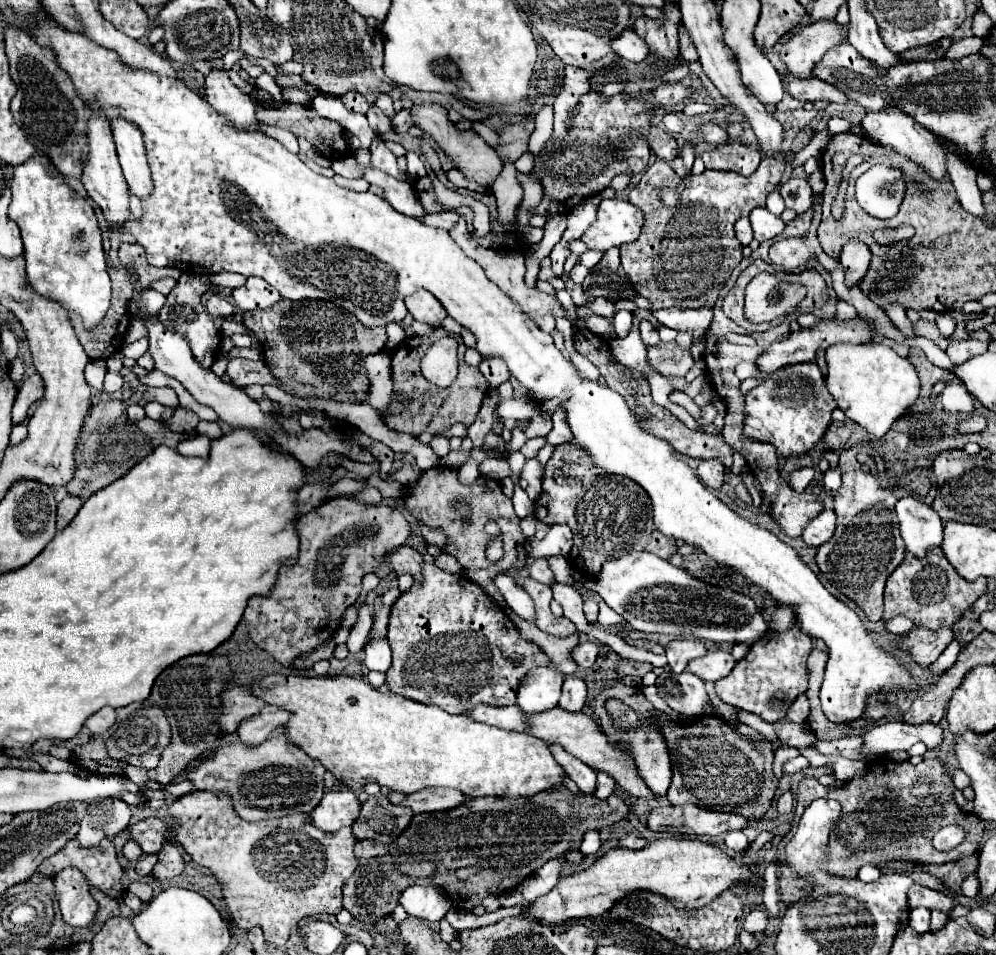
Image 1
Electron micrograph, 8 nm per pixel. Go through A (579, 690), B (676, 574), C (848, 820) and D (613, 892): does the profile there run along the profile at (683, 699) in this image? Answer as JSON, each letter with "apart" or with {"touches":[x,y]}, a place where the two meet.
{"A":"apart","B":"apart","C":"apart","D":"apart"}

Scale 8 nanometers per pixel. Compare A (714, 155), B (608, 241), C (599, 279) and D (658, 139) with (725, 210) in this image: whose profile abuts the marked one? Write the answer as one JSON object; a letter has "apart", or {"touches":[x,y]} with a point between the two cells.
{"A":{"touches":[735,171]},"B":{"touches":[641,227]},"C":{"touches":[625,272]},"D":{"touches":[662,159]}}

